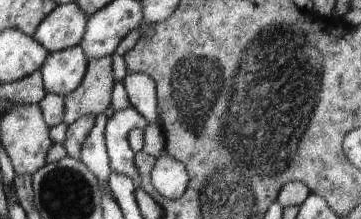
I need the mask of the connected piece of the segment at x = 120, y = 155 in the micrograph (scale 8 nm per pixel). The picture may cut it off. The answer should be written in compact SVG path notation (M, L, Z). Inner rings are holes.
M133 107L115 110L106 121L105 139L111 172L126 175L139 188L141 174L134 162L134 151L128 142L128 133L139 128L144 131L146 119Z

